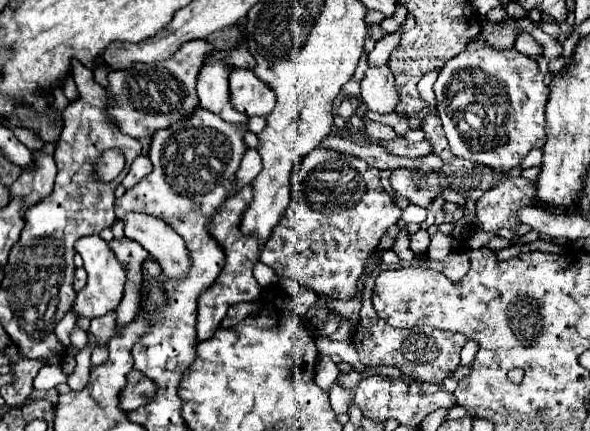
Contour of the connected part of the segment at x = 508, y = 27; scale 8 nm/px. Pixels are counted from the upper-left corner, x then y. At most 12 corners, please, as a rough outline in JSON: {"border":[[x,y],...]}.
{"border":[[504,18],[494,30],[482,30],[486,46],[504,50],[514,46],[522,32],[512,18]]}

